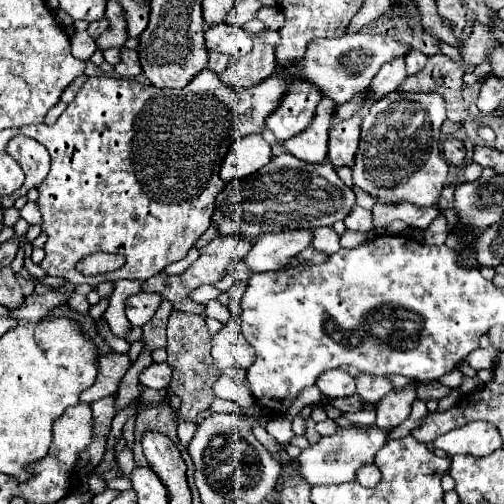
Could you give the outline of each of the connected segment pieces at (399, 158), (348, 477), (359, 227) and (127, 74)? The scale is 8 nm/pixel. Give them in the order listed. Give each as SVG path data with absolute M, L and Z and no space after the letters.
M391 92L373 102L363 120L361 142L353 164L353 184L365 190L375 202L411 202L415 206L433 206L447 180L447 162L441 156L441 124L445 122L445 100L439 94Z
M349 424L345 428L339 428L333 436L323 436L317 444L311 444L299 454L299 472L301 476L311 484L345 484L357 480L357 470L373 464L373 458L377 450L387 442L391 430L381 430L375 424Z
M353 204L353 210L345 218L345 226L349 230L357 230L357 232L369 232L371 226L373 226L371 222L373 222L371 220L371 210L365 210L357 204Z
M121 48L121 60L119 60L119 64L117 64L113 70L115 70L115 74L121 76L121 78L135 78L137 74L141 74L137 50Z

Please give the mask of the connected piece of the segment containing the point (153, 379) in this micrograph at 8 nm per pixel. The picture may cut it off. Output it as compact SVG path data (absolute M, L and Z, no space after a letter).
M151 364L139 376L139 382L153 390L165 390L169 386L169 380L171 380L171 368L167 364Z

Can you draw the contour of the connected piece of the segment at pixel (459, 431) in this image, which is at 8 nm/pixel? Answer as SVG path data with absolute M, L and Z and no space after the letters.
M469 422L467 426L461 426L437 438L434 447L447 454L465 453L479 458L503 448L503 440L493 424Z

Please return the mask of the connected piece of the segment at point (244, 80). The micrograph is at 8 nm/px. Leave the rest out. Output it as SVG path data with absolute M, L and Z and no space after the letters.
M259 34L253 36L253 42L253 50L247 56L235 60L233 66L225 74L221 74L221 80L235 90L247 90L255 84L261 84L265 78L269 78L269 74L275 72L273 46L263 44Z

